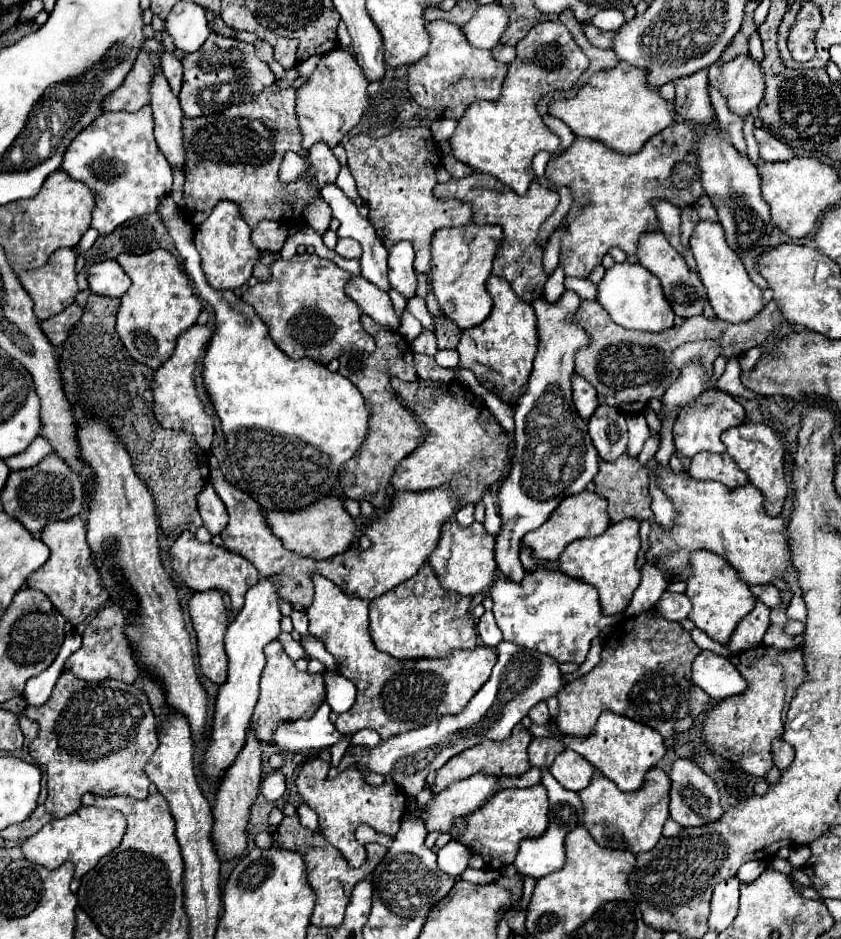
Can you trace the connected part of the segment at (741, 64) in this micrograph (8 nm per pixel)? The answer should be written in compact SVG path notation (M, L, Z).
M740 55L728 63L714 63L708 69L708 79L728 101L728 109L738 117L746 117L750 109L758 107L766 89L760 63L748 55Z

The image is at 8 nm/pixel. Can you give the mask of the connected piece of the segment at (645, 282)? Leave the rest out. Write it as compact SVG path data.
M624 261L624 263L614 263L610 269L606 269L604 279L598 283L598 303L608 311L614 323L626 329L658 333L670 329L676 319L670 303L662 293L660 281L640 263Z

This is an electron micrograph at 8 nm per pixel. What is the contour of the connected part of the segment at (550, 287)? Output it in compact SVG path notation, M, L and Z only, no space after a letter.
M558 267L558 269L548 277L548 283L546 283L546 289L544 289L544 299L546 299L548 303L556 303L556 301L562 297L564 291L566 291L566 289L564 289L564 271L562 271L562 267Z

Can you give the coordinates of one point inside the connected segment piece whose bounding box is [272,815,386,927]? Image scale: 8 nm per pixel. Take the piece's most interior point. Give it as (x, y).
(332, 879)

